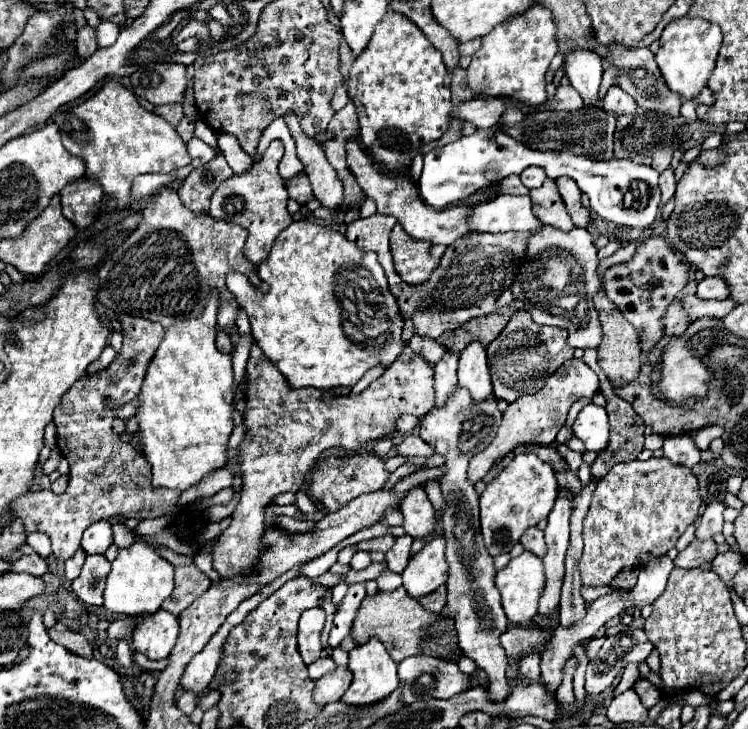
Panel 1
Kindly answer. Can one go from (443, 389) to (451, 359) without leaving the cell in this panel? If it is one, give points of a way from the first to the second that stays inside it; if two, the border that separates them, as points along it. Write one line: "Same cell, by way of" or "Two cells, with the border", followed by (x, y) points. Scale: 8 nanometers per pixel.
Same cell, by way of (449, 374)

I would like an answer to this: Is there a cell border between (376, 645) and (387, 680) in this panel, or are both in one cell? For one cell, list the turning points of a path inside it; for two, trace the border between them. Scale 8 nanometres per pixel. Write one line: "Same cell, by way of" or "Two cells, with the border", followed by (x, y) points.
Same cell, by way of (386, 671)

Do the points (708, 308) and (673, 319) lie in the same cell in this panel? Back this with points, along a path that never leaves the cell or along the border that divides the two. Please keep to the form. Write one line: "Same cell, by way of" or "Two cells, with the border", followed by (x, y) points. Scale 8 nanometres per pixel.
Two cells, with the border (680, 299), (681, 305), (683, 305), (683, 311), (687, 313), (688, 320), (691, 323)

